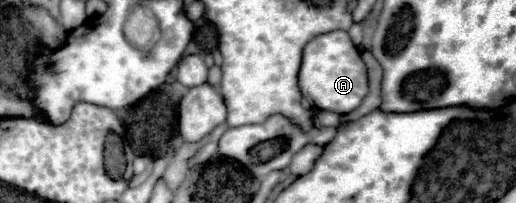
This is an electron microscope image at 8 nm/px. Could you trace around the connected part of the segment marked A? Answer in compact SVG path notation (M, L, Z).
M332 31L312 39L304 47L302 67L300 67L300 89L314 101L318 109L328 109L334 113L350 113L368 93L366 65L360 59L358 49L352 45L346 31Z

